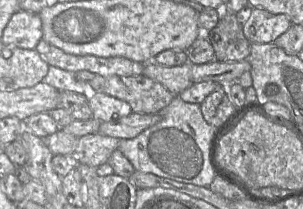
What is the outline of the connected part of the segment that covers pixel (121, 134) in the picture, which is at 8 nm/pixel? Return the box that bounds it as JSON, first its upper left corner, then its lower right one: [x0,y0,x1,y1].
[98,112,159,139]

